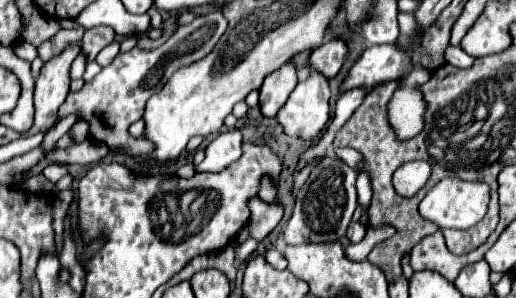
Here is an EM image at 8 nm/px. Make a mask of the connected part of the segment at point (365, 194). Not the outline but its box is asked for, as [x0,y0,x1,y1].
[357,172,371,206]

